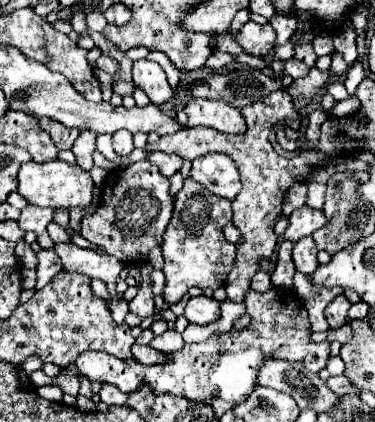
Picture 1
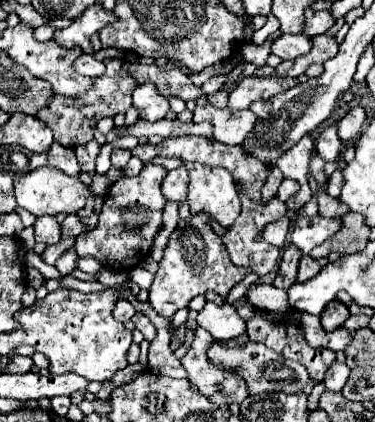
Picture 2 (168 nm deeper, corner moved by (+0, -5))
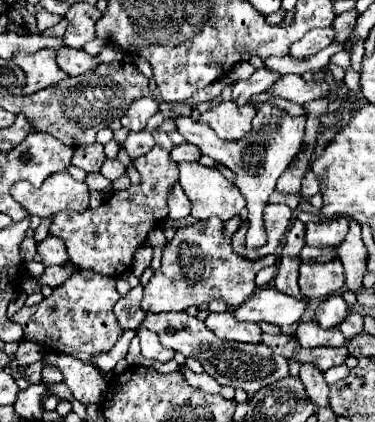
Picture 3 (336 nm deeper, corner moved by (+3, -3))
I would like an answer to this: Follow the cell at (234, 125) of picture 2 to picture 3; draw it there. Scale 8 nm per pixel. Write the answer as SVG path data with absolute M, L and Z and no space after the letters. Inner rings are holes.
M220 102L212 110L206 110L200 120L210 124L222 140L240 140L248 130L256 110L252 104L236 106L232 102Z

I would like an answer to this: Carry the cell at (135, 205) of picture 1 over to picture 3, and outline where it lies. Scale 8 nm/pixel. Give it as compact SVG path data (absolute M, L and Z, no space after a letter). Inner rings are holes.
M152 132L156 146L134 160L138 172L142 174L140 184L132 184L126 190L112 192L96 210L86 212L60 212L54 216L50 232L60 236L66 244L70 260L82 270L94 270L104 276L118 276L126 272L134 262L134 252L146 242L152 228L160 226L168 218L166 192L178 180L176 162L170 160L170 150L174 148L168 134Z

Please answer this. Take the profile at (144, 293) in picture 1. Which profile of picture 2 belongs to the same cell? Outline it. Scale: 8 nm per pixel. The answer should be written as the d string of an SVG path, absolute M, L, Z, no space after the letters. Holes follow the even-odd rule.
M137 312L131 320L133 320L135 328L145 336L145 340L147 340L147 342L153 342L153 340L155 340L157 330L155 330L155 326L149 322L149 318L147 318L147 316L143 316L141 312Z

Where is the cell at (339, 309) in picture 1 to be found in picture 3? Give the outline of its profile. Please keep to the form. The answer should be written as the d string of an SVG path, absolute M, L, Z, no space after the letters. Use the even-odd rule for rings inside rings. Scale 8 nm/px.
M332 294L320 302L316 308L316 322L322 328L334 328L348 316L348 304L340 294Z

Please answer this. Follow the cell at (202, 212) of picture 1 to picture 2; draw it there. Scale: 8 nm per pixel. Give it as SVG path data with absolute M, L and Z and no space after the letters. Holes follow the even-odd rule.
M186 201L179 206L179 214L180 219L183 220L179 220L175 232L169 238L163 260L159 262L159 270L157 270L151 290L149 290L149 302L151 302L153 310L165 318L171 318L177 310L187 308L187 304L195 296L205 294L209 290L217 292L225 298L229 294L229 290L247 276L247 268L237 268L227 258L227 250L225 250L221 238L211 230L207 214L191 216ZM190 216L191 218L189 218ZM201 256L205 258L203 268L201 268Z

